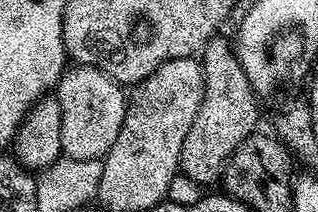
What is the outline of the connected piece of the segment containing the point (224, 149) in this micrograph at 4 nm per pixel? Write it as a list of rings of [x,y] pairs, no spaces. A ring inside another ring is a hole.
[[[218,34],[213,39],[206,42],[203,49],[203,57],[200,61],[201,71],[205,77],[205,93],[201,99],[199,110],[195,114],[193,124],[189,128],[187,138],[183,138],[183,148],[181,150],[181,160],[179,163],[180,175],[193,179],[200,186],[207,186],[222,179],[225,163],[233,157],[233,151],[248,140],[250,136],[258,131],[257,128],[257,103],[258,97],[253,88],[249,85],[249,80],[245,77],[245,69],[234,45],[229,44]]]

